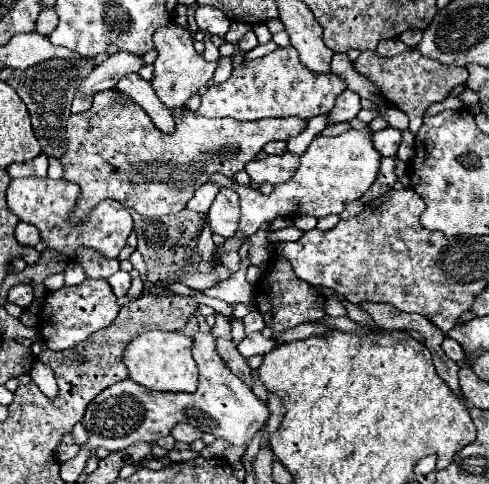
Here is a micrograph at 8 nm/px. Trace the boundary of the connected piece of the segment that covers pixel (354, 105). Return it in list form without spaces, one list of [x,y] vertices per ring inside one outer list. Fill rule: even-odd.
[[[344,89],[338,97],[336,97],[336,105],[334,109],[330,111],[330,123],[342,123],[342,121],[350,121],[358,115],[358,111],[362,109],[360,105],[360,97],[350,91],[350,89]]]

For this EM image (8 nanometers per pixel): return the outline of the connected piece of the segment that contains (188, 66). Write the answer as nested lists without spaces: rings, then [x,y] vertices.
[[[172,21],[154,33],[154,45],[158,49],[158,59],[154,61],[152,87],[156,89],[156,95],[160,97],[160,101],[166,107],[170,107],[170,109],[182,107],[192,95],[198,93],[200,87],[204,87],[212,79],[218,63],[216,61],[212,61],[212,63],[204,61],[204,57],[194,51],[188,29],[176,25]]]

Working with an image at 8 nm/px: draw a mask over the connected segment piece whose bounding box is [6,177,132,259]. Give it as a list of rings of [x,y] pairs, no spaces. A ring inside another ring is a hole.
[[[24,177],[24,179],[12,179],[6,191],[6,201],[10,211],[20,219],[36,225],[40,229],[42,241],[46,247],[56,249],[68,257],[76,257],[74,251],[78,247],[90,247],[100,251],[104,257],[118,257],[120,249],[126,247],[126,239],[132,231],[132,215],[128,209],[116,201],[102,201],[98,207],[92,209],[86,223],[72,225],[66,217],[72,213],[72,207],[76,205],[76,199],[80,195],[80,189],[76,183],[64,181],[64,179],[50,179],[50,177]]]

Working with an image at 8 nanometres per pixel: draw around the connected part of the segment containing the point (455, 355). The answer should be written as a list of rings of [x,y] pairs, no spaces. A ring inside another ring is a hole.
[[[444,339],[442,349],[444,349],[444,353],[446,353],[452,361],[456,361],[456,363],[462,363],[462,361],[464,361],[464,349],[460,347],[458,341],[454,341],[454,339]]]

